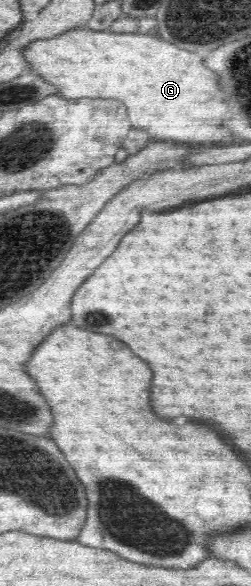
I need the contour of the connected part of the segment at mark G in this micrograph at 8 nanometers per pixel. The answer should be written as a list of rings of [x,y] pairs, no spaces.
[[[86,26],[72,27],[55,37],[39,38],[38,40],[31,42],[26,48],[22,49],[22,56],[23,59],[27,60],[29,67],[28,71],[36,71],[36,73],[38,73],[47,83],[54,85],[57,88],[58,95],[63,97],[63,99],[107,98],[122,101],[126,105],[133,128],[151,129],[151,133],[148,131],[151,142],[171,141],[187,144],[189,146],[211,145],[211,143],[217,143],[217,141],[225,141],[225,143],[229,143],[231,137],[235,137],[235,135],[231,135],[231,131],[227,131],[227,129],[221,127],[221,121],[223,121],[223,119],[229,119],[231,113],[229,113],[229,107],[223,103],[223,99],[221,99],[221,97],[217,95],[217,91],[215,91],[217,85],[219,85],[219,83],[217,83],[217,75],[211,73],[211,69],[203,67],[203,65],[201,65],[201,59],[199,59],[195,53],[189,53],[189,51],[177,49],[175,45],[165,43],[165,41],[153,37],[153,35],[157,35],[157,31],[147,34],[141,34],[140,32],[130,34],[115,33],[109,30],[93,31]]]

